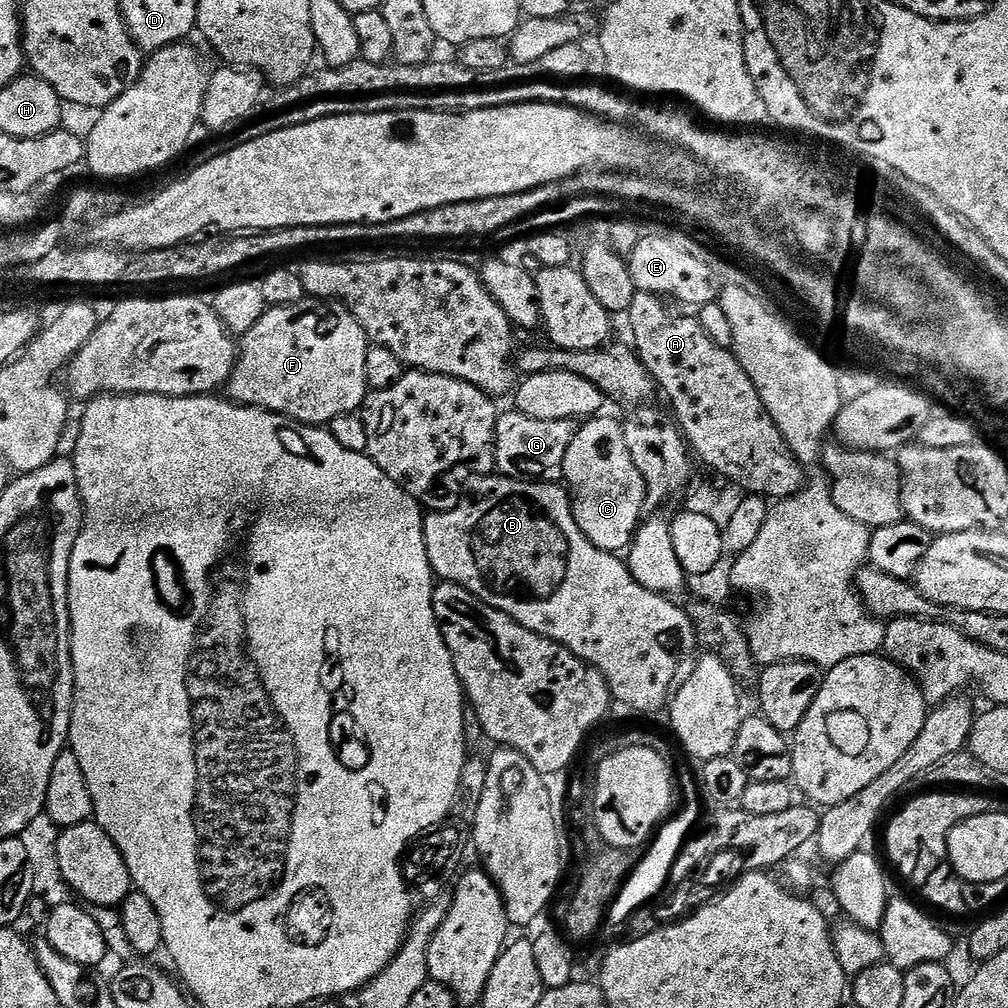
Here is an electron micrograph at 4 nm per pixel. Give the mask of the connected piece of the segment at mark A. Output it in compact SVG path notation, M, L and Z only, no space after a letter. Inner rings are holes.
M638 292L630 302L626 313L632 327L631 347L644 363L657 385L664 387L664 396L672 403L672 412L680 423L679 431L687 447L708 468L713 468L727 483L736 485L745 494L763 496L779 502L796 495L805 487L804 468L801 461L788 449L784 435L778 430L774 418L766 410L754 382L742 370L735 355L729 349L715 344L702 330L699 319L692 316L675 316L663 299L649 292Z

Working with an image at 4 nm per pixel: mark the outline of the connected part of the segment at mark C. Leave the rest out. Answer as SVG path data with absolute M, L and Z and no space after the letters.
M608 414L588 418L577 427L574 442L566 450L564 480L572 497L576 525L594 546L620 554L631 544L638 527L636 508L646 504L646 485L626 450L624 424L611 420Z

